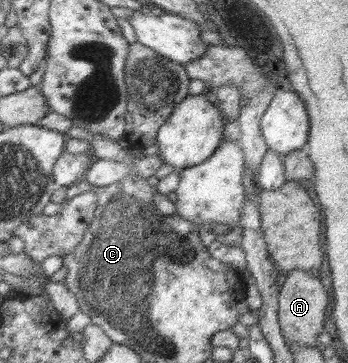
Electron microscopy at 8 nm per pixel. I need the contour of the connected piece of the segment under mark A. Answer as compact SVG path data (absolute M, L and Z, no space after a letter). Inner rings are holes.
M303 269L289 271L287 278L279 290L279 325L287 343L312 346L319 344L318 335L324 329L324 319L330 307L330 295L326 292L320 278Z

